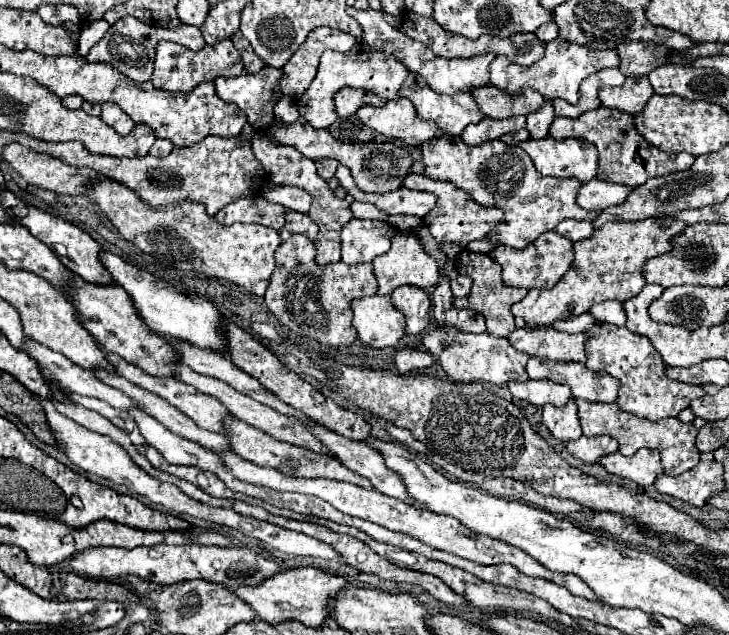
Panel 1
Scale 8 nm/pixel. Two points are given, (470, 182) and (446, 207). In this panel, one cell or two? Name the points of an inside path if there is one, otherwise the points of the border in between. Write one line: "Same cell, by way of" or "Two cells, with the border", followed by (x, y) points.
Two cells, with the border (423, 175), (433, 180), (442, 180), (443, 182), (454, 184), (457, 188), (467, 192), (481, 206), (497, 207), (500, 209)

